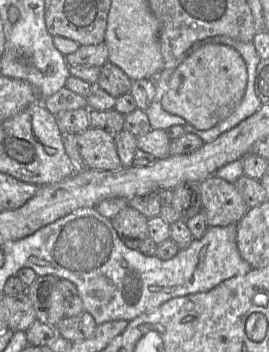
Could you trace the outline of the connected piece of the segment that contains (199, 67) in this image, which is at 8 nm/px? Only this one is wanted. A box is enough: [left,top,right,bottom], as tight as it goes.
[161,44,248,130]

